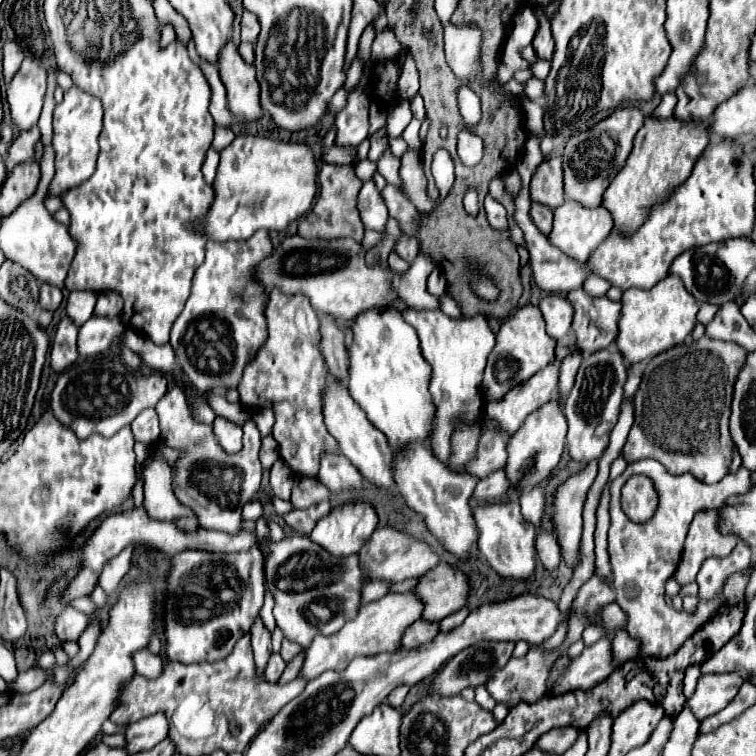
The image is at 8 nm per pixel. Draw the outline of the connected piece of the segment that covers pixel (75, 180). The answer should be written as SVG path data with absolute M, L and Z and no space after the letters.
M75 85L65 91L65 99L61 105L55 107L53 113L53 139L51 147L55 151L55 177L49 183L47 197L61 195L83 181L87 181L97 167L97 155L99 155L99 143L97 137L101 133L101 119L103 119L103 107L101 101Z

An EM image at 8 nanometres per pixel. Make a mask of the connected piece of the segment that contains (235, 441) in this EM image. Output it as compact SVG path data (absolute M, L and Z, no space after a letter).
M217 417L215 419L215 425L213 425L213 431L215 431L215 437L219 441L219 445L227 451L227 453L239 453L241 451L241 439L243 439L243 431L239 425L233 425L229 423L227 419L223 417Z

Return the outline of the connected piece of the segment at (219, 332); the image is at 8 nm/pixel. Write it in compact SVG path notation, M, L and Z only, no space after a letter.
M261 231L247 241L215 243L207 241L205 261L193 277L191 295L183 313L171 329L171 347L177 363L199 393L205 389L237 387L249 357L257 353L257 345L265 341L265 297L251 281L257 261L265 259L273 249L269 233Z

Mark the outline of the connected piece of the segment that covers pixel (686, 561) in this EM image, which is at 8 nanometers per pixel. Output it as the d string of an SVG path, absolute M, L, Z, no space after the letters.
M716 509L703 510L693 519L685 539L685 551L681 563L673 575L681 587L695 581L695 575L705 559L713 555L715 557L729 555L737 545L733 537L721 537L717 529L718 521L719 512Z

